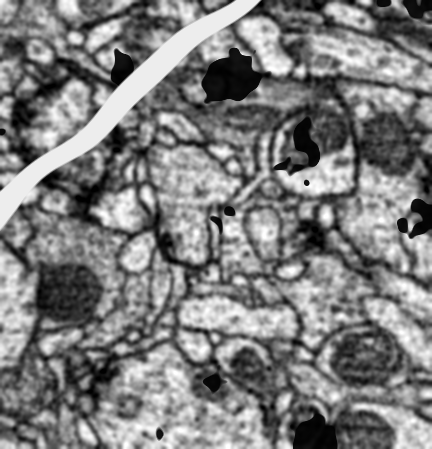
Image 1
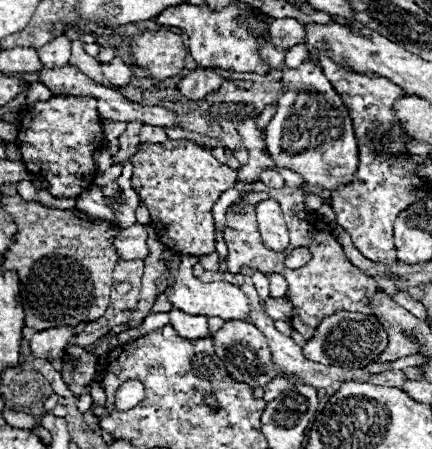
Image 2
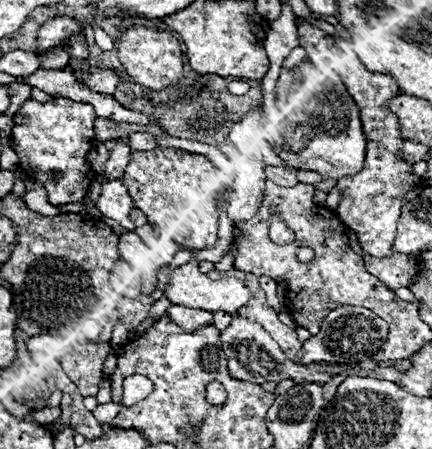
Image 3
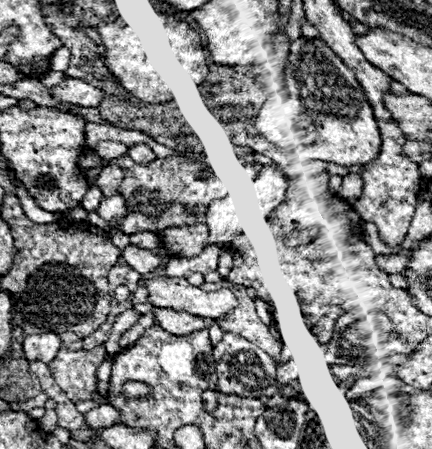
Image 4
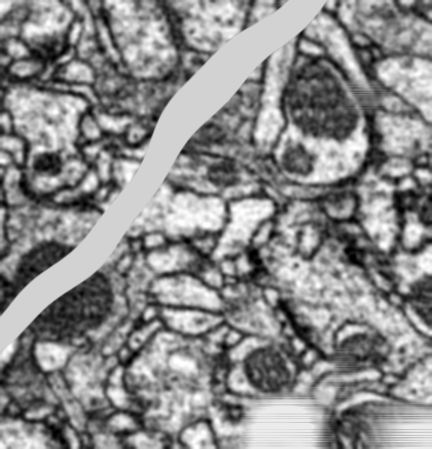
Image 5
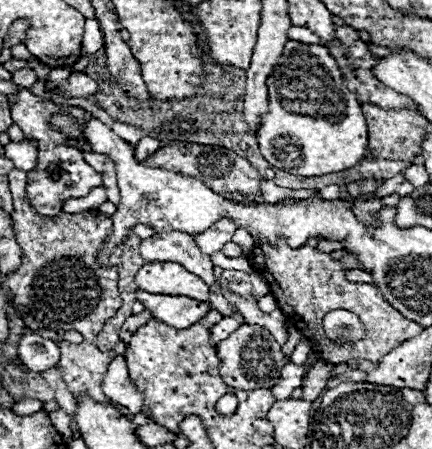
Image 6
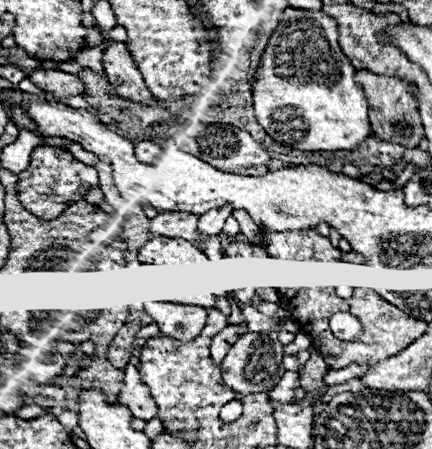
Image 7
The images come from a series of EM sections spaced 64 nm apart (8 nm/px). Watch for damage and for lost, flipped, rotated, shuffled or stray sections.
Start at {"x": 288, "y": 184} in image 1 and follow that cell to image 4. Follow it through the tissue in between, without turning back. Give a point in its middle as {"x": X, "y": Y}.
{"x": 333, "y": 120}

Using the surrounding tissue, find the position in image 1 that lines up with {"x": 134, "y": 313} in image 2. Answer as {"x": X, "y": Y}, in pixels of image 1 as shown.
{"x": 138, "y": 324}

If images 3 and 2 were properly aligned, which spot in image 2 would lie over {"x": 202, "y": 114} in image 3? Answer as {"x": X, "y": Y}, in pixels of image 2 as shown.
{"x": 206, "y": 110}

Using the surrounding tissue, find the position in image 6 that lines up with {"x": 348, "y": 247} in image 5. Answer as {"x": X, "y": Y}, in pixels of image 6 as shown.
{"x": 335, "y": 235}

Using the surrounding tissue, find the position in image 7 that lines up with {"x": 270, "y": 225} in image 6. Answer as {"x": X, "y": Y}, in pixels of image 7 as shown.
{"x": 269, "y": 199}

